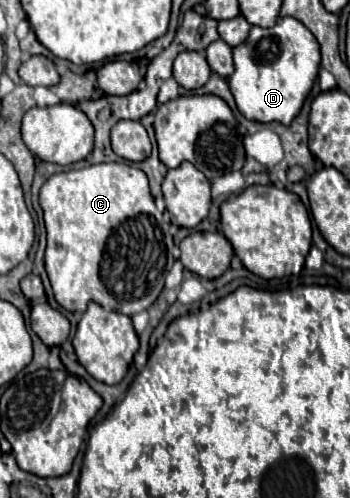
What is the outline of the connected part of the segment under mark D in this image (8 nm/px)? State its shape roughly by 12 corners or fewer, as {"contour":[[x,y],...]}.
{"contour":[[293,17],[251,27],[229,89],[249,121],[291,125],[321,49]]}

